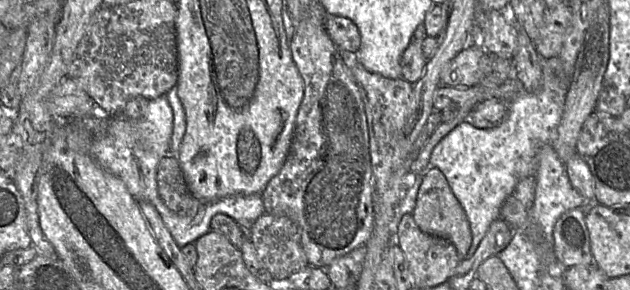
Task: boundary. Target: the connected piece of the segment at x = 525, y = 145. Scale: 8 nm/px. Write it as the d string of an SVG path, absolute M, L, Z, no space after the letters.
M558 57L542 59L542 76L542 85L538 91L534 93L522 91L506 105L506 117L498 126L480 129L466 119L451 130L432 151L430 163L434 168L440 169L446 177L470 225L472 241L465 258L474 255L490 224L501 217L502 204L513 193L518 182L524 178L536 176L539 149L545 145L552 146L556 139L570 86L569 77L573 74L565 73L564 66Z

